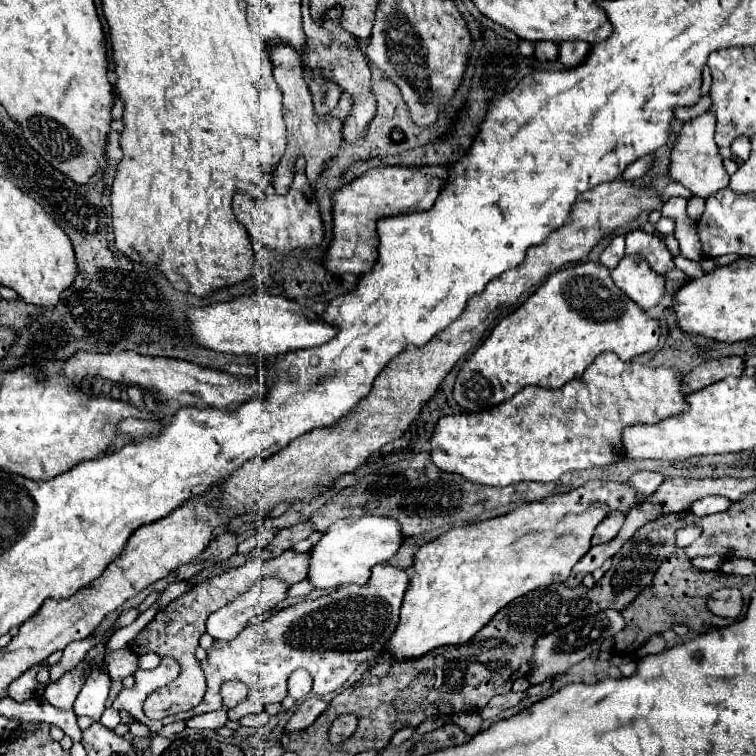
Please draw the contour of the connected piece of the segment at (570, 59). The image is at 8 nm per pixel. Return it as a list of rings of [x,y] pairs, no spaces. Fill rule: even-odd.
[[[571,39],[571,41],[561,41],[559,43],[559,61],[565,65],[565,67],[575,67],[577,63],[583,61],[583,57],[587,55],[589,51],[589,43],[585,41],[577,41],[577,39]]]

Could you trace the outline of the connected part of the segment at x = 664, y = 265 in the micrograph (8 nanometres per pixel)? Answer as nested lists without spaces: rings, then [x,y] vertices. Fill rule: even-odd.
[[[629,231],[629,237],[625,237],[625,255],[639,255],[647,261],[647,265],[657,273],[665,275],[669,269],[673,269],[673,255],[667,251],[665,243],[657,235],[649,235],[645,231]]]

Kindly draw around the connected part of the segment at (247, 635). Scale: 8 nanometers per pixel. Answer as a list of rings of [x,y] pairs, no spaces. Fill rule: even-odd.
[[[377,565],[371,571],[371,577],[365,585],[349,585],[339,587],[337,591],[319,597],[315,601],[303,601],[293,607],[281,609],[271,615],[263,623],[247,625],[235,639],[231,641],[215,641],[209,647],[207,659],[201,663],[207,675],[207,693],[203,701],[175,717],[167,717],[161,721],[145,721],[143,719],[143,701],[155,689],[173,681],[179,675],[179,667],[175,659],[165,657],[159,667],[151,671],[137,669],[135,671],[135,687],[123,689],[113,701],[113,709],[129,711],[139,723],[147,725],[151,733],[157,733],[159,727],[171,721],[187,721],[195,715],[219,711],[223,707],[221,685],[225,681],[241,681],[247,685],[249,693],[245,701],[231,707],[227,711],[229,719],[239,721],[245,715],[259,713],[271,703],[279,703],[287,697],[287,679],[289,675],[303,667],[313,675],[313,693],[323,697],[327,693],[337,691],[353,671],[367,661],[375,661],[385,653],[385,645],[391,639],[397,623],[403,595],[409,587],[409,575],[393,565]]]

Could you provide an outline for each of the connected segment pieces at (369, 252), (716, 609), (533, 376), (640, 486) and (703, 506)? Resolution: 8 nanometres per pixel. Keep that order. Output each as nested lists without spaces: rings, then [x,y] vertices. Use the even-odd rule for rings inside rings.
[[[377,167],[355,177],[349,185],[333,191],[331,193],[333,233],[331,233],[331,245],[323,255],[323,267],[331,275],[343,275],[343,273],[363,275],[371,271],[371,267],[377,261],[377,233],[375,233],[377,219],[395,213],[429,209],[435,203],[441,185],[443,181],[439,177],[423,175],[419,169],[413,167],[409,169]]]
[[[715,591],[709,597],[709,609],[719,617],[739,617],[743,599],[739,591]]]
[[[579,263],[549,275],[519,309],[491,329],[489,337],[461,365],[453,399],[461,409],[485,411],[511,399],[527,385],[559,389],[579,379],[597,353],[613,351],[621,361],[627,361],[655,349],[657,341],[659,323],[617,291],[607,267]]]
[[[639,471],[639,473],[635,473],[631,479],[629,479],[629,483],[639,491],[639,495],[643,495],[643,497],[647,497],[647,495],[651,495],[653,491],[657,491],[657,487],[661,485],[665,481],[665,475],[661,475],[661,473],[657,473],[657,471]]]
[[[707,497],[701,501],[693,501],[693,505],[689,505],[685,509],[685,513],[691,513],[695,517],[707,517],[707,515],[725,511],[729,505],[731,505],[731,501],[725,497]]]

